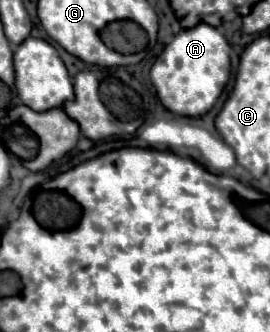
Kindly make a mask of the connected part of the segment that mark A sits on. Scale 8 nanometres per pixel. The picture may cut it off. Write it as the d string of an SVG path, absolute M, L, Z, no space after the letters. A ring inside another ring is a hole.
M199 23L175 35L175 39L163 49L151 67L151 81L161 103L175 115L199 117L207 113L215 105L229 79L229 51L231 47L227 39L207 23Z

